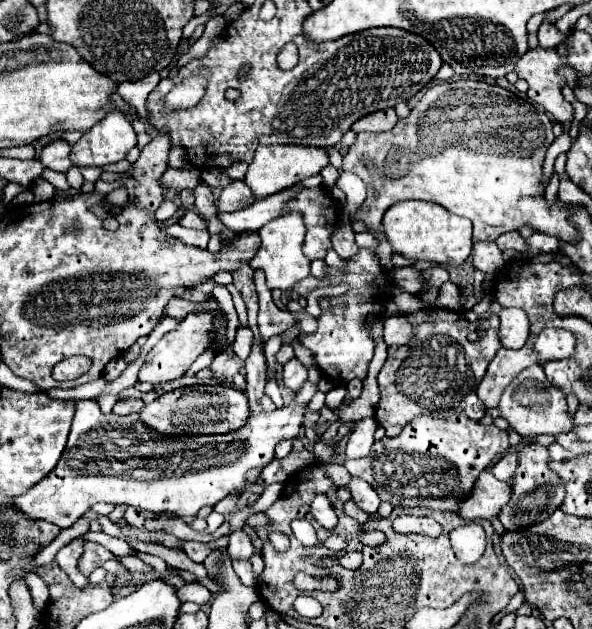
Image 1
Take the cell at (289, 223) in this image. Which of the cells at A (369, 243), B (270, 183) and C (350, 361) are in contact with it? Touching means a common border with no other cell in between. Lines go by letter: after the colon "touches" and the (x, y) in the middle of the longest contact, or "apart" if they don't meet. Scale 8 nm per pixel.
A: apart
B: apart
C: touches (299, 281)

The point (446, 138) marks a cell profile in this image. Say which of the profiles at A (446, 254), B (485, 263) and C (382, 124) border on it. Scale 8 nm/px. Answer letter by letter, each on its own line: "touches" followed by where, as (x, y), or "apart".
A: touches (435, 203)
B: touches (483, 241)
C: touches (380, 131)

